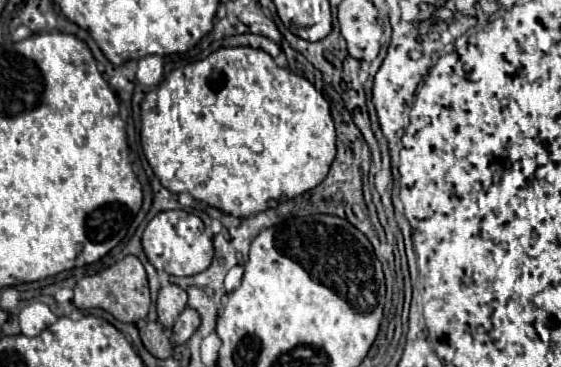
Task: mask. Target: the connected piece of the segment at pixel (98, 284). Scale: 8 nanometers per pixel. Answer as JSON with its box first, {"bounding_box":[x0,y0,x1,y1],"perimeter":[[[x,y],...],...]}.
{"bounding_box":[74,255,150,323],"perimeter":[[[128,255],[116,265],[80,279],[74,287],[74,305],[80,309],[90,309],[98,307],[114,315],[122,323],[136,323],[140,319],[146,319],[148,307],[150,307],[150,291],[148,291],[148,279],[146,279],[146,269],[138,261],[138,257]]]}

